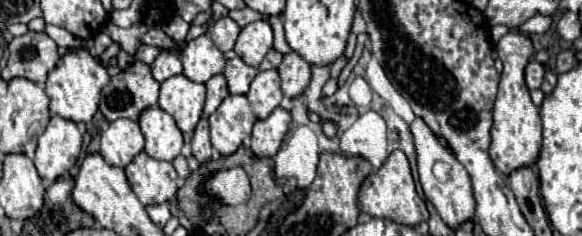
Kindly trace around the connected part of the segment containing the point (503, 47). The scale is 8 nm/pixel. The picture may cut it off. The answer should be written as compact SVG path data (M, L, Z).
M509 31L497 43L497 55L503 61L503 73L499 81L499 93L493 107L493 129L491 129L491 147L489 155L493 165L499 169L501 175L509 177L513 171L531 167L541 151L541 117L539 109L533 105L529 97L529 89L525 85L523 69L533 55L531 39L519 31Z

